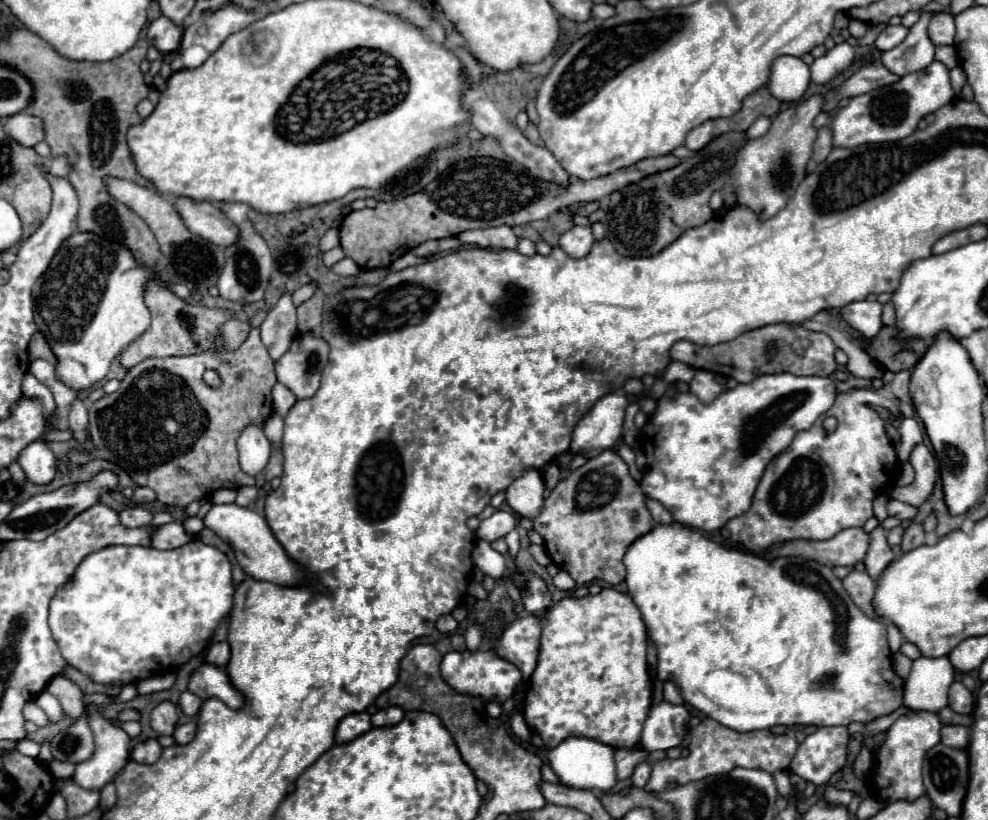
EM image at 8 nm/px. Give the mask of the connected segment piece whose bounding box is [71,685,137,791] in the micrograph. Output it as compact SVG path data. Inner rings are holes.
M125 685L119 695L111 697L111 695L105 695L105 693L91 693L91 695L83 695L83 703L85 703L85 709L87 709L87 717L89 717L89 727L91 731L95 733L95 753L89 761L83 761L75 767L75 773L71 775L71 781L77 783L79 787L83 789L89 789L89 791L99 791L103 789L109 781L113 781L113 777L125 767L125 763L129 761L129 735L113 725L111 721L107 721L103 715L101 715L101 709L107 707L109 703L123 703L123 701L131 701L133 697L137 695L137 689L135 685Z

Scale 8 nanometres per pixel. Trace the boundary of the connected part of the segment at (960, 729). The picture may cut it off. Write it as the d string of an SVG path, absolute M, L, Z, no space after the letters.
M943 725L941 743L955 749L965 749L969 745L969 729L963 725Z

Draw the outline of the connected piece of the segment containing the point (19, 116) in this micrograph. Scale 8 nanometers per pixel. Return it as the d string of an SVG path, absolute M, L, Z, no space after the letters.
M25 111L15 113L13 117L7 117L3 129L13 141L17 141L19 145L25 145L25 147L33 147L35 143L43 141L43 137L45 137L43 121Z

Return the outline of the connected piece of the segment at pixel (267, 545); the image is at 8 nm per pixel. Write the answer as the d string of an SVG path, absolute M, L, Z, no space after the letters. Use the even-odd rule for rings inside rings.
M229 503L229 505L213 505L209 509L209 513L203 519L205 527L213 529L233 551L235 557L239 561L239 565L243 567L243 571L255 579L263 579L263 581L271 581L277 585L299 585L299 583L307 583L311 577L283 551L283 547L279 545L279 541L273 537L267 521L247 509L247 507L239 507L237 503Z

